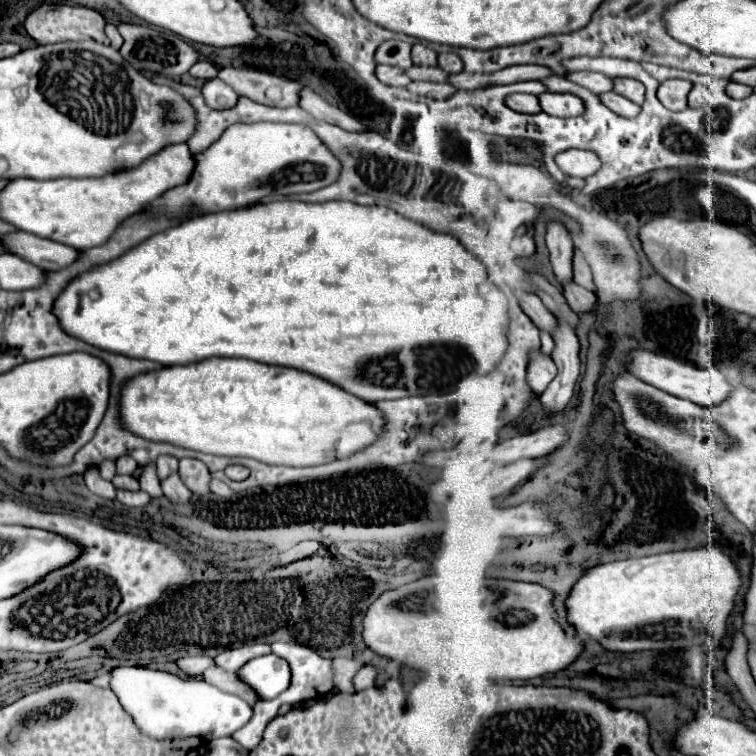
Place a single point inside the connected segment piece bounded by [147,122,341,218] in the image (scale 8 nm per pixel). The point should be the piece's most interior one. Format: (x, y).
(249, 161)

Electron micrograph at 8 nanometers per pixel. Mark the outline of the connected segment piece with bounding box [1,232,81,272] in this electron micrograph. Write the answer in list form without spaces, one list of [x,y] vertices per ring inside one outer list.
[[[29,232],[7,234],[7,236],[1,238],[1,242],[5,244],[5,248],[11,254],[19,254],[27,262],[33,262],[33,264],[37,264],[39,268],[43,268],[47,272],[55,272],[55,270],[67,268],[81,254],[77,248],[69,248],[65,244],[57,244],[53,240],[47,240],[47,238],[41,238],[41,236],[33,236]]]

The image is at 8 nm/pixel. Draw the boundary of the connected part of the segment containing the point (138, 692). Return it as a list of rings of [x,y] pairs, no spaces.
[[[115,668],[111,690],[117,694],[121,706],[133,716],[137,728],[153,738],[203,736],[207,740],[215,740],[221,736],[231,736],[253,716],[249,704],[239,696],[221,692],[205,680],[181,678],[163,670]]]

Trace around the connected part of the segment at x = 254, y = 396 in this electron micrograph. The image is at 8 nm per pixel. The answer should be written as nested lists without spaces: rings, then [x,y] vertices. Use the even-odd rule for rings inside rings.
[[[207,358],[203,362],[193,362],[187,365],[174,365],[163,370],[155,370],[155,372],[147,372],[141,376],[135,376],[133,380],[129,380],[121,392],[121,420],[123,426],[131,432],[135,432],[137,436],[143,436],[147,440],[155,440],[155,442],[171,442],[175,446],[183,446],[183,448],[193,448],[199,452],[209,452],[209,454],[217,454],[217,456],[249,456],[255,460],[261,460],[265,464],[283,464],[283,466],[317,466],[317,464],[327,464],[329,460],[337,460],[337,458],[347,458],[353,456],[355,452],[361,452],[363,448],[371,446],[375,440],[381,438],[383,434],[383,426],[385,426],[385,416],[379,408],[375,408],[373,404],[345,392],[343,388],[337,388],[335,384],[313,376],[309,372],[303,370],[295,370],[295,368],[287,368],[287,366],[269,366],[269,364],[261,364],[261,362],[253,362],[247,358]]]

